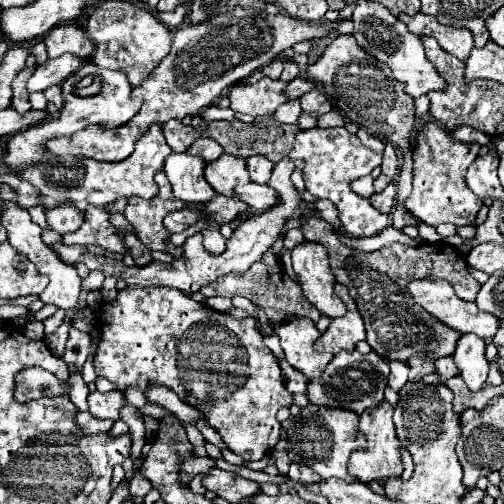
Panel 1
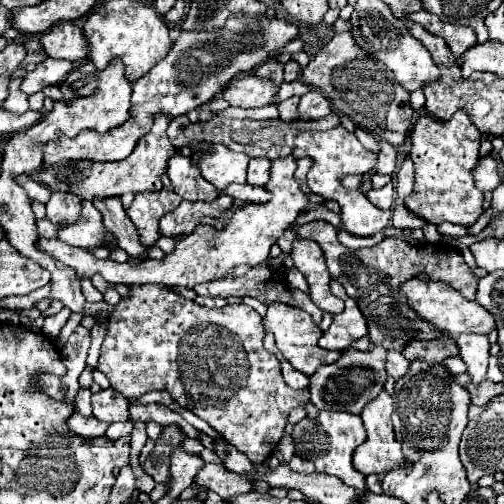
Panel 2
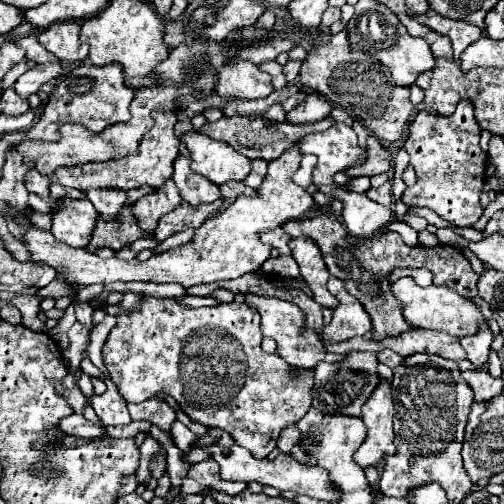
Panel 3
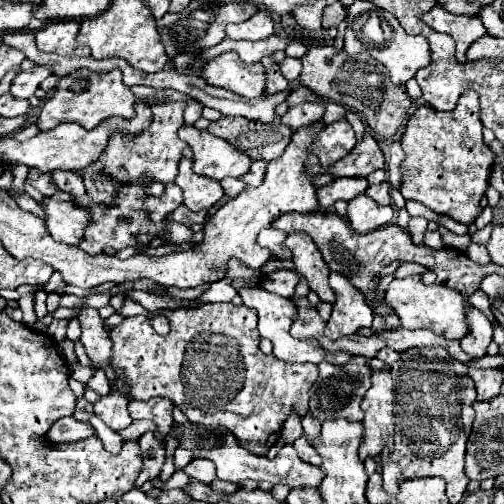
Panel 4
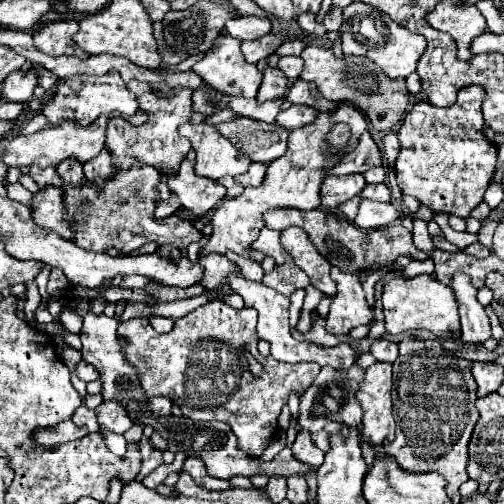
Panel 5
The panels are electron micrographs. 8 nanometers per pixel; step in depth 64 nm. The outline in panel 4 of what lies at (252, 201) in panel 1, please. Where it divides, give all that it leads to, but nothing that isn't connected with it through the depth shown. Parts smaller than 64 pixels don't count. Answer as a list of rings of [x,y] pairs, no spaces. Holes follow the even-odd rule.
[[[224,178],[220,184],[222,184],[222,188],[224,188],[224,192],[226,192],[228,198],[238,196],[246,188],[246,184],[242,180],[236,180],[236,178]]]

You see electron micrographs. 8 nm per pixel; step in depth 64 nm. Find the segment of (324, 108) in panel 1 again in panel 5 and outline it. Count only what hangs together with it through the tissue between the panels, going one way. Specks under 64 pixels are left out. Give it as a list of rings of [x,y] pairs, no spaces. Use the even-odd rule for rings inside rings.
[[[290,106],[288,110],[282,110],[278,116],[276,116],[276,124],[282,126],[282,128],[288,128],[288,130],[294,130],[294,128],[300,128],[304,124],[310,124],[312,118],[316,118],[316,110],[314,108],[308,108],[308,106]]]

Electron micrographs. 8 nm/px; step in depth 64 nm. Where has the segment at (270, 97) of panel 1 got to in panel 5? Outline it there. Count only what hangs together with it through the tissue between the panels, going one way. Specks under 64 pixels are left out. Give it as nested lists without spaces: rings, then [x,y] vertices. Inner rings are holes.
[[[220,36],[212,42],[210,50],[204,54],[202,60],[198,60],[192,70],[212,88],[220,90],[220,92],[226,92],[230,96],[244,96],[244,98],[254,98],[258,88],[260,88],[260,82],[262,82],[262,74],[260,70],[256,68],[256,64],[248,64],[244,60],[244,54],[240,50],[240,40],[236,38],[230,38],[230,36]]]

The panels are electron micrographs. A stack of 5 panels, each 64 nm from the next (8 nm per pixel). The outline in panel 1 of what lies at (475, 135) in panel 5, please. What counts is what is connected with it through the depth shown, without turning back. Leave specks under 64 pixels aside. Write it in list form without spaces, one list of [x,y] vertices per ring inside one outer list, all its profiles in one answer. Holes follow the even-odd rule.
[[[426,122],[416,134],[416,146],[412,150],[414,188],[404,202],[404,208],[430,226],[438,226],[442,222],[450,222],[456,226],[474,224],[482,200],[466,186],[464,178],[466,170],[476,160],[478,150],[478,142],[460,142],[454,138],[454,130],[440,128],[436,122]]]

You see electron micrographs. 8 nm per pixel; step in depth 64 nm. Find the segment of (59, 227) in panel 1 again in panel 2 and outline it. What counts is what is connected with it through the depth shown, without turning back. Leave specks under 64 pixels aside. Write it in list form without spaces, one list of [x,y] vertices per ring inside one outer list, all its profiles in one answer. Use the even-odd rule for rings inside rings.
[[[54,192],[46,204],[46,218],[56,226],[70,224],[80,214],[80,196],[70,192]]]

